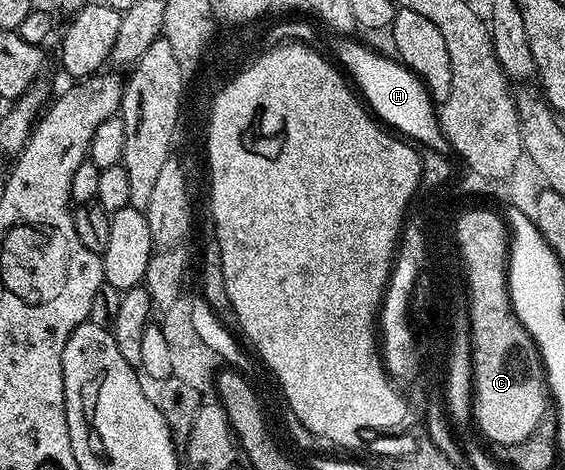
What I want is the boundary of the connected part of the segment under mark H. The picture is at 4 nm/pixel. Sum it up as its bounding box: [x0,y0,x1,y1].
[331,35,452,155]

